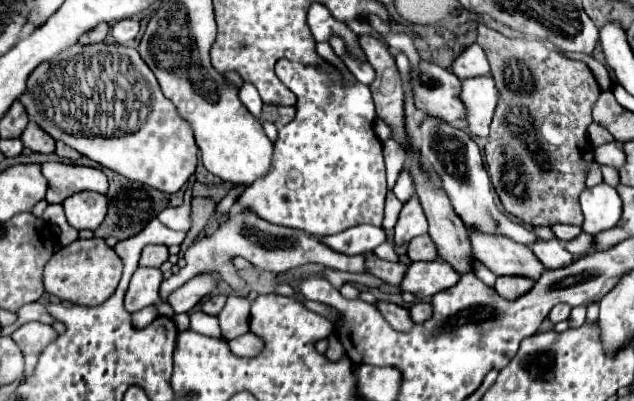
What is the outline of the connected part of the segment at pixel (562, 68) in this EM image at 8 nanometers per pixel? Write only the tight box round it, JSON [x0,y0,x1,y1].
[477,23,601,225]

